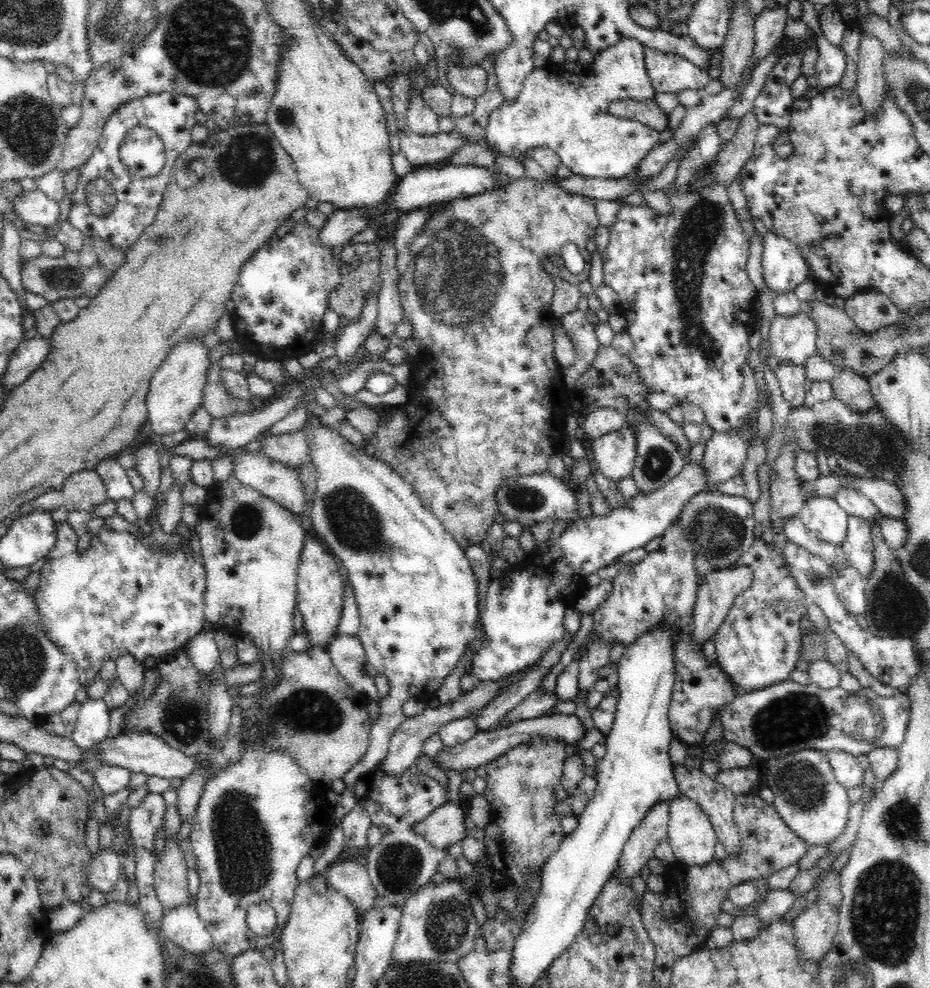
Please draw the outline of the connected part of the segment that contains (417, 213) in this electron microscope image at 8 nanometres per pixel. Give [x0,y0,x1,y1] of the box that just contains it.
[392,209,430,277]

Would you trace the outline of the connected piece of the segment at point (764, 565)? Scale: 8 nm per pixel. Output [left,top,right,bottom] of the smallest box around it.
[714,539,807,692]

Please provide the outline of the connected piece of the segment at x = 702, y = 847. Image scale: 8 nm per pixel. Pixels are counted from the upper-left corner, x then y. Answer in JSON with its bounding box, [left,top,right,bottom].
[667,797,717,866]

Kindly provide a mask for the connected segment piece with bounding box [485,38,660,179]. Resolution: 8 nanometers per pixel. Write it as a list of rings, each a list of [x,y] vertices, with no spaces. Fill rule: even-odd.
[[[622,38],[616,45],[598,53],[592,64],[579,74],[572,72],[553,72],[549,67],[538,67],[526,77],[522,90],[514,101],[504,102],[490,114],[485,126],[489,145],[498,154],[513,156],[520,162],[526,160],[526,152],[545,146],[552,149],[560,157],[560,162],[567,166],[572,174],[586,178],[622,178],[634,170],[641,160],[658,145],[660,131],[631,119],[617,118],[610,114],[609,107],[613,101],[631,99],[643,102],[654,99],[656,91],[652,89],[648,69],[646,69],[645,47],[632,38]]]

